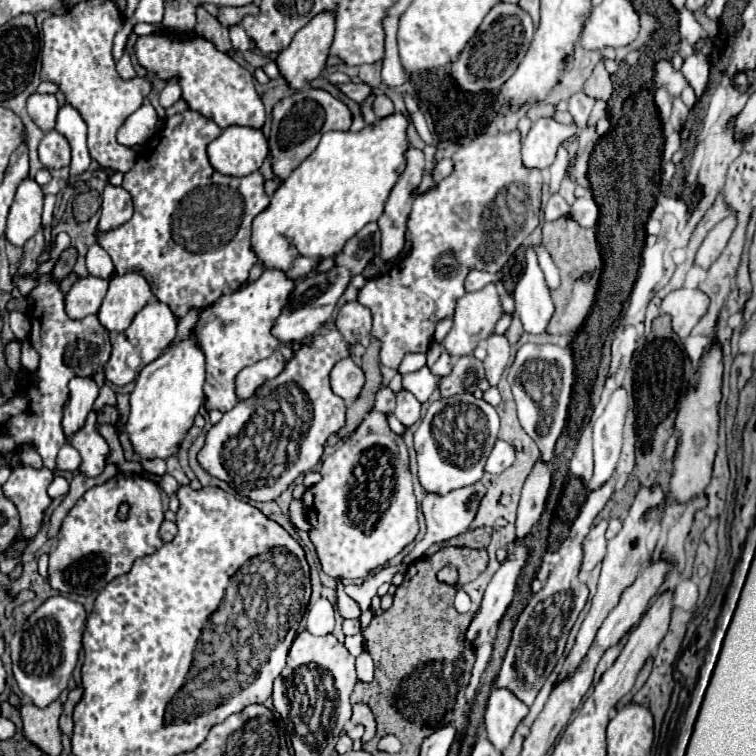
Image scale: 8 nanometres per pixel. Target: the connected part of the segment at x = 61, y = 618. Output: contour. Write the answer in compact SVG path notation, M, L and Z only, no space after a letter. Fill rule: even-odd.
M57 594L47 598L23 624L23 628L9 642L13 658L13 674L21 692L39 708L55 702L67 688L79 660L81 638L87 626L87 612L83 604Z

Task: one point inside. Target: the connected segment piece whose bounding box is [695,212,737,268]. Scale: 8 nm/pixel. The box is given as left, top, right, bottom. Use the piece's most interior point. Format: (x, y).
(716, 240)

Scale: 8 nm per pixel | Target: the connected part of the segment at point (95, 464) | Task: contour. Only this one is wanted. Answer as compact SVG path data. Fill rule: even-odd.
M91 412L87 416L85 426L71 438L67 438L67 444L77 448L81 452L83 464L81 472L85 476L99 476L105 468L105 458L109 454L107 442L97 434L97 414Z

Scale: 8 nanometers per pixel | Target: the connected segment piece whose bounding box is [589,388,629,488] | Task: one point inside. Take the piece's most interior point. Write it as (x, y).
(607, 430)

